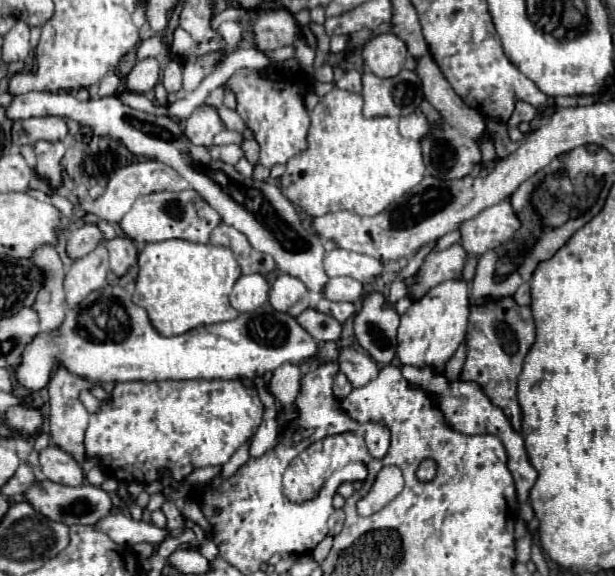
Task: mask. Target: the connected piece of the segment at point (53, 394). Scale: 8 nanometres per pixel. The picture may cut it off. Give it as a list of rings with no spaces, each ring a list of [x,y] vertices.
[[[58,369],[56,377],[52,377],[52,381],[48,383],[48,395],[50,395],[50,437],[54,439],[54,443],[64,449],[66,453],[70,453],[78,463],[84,461],[84,431],[88,425],[88,417],[90,413],[86,411],[86,407],[82,405],[82,401],[78,399],[82,389],[90,389],[92,383],[84,381],[76,375],[70,375],[66,369]]]

